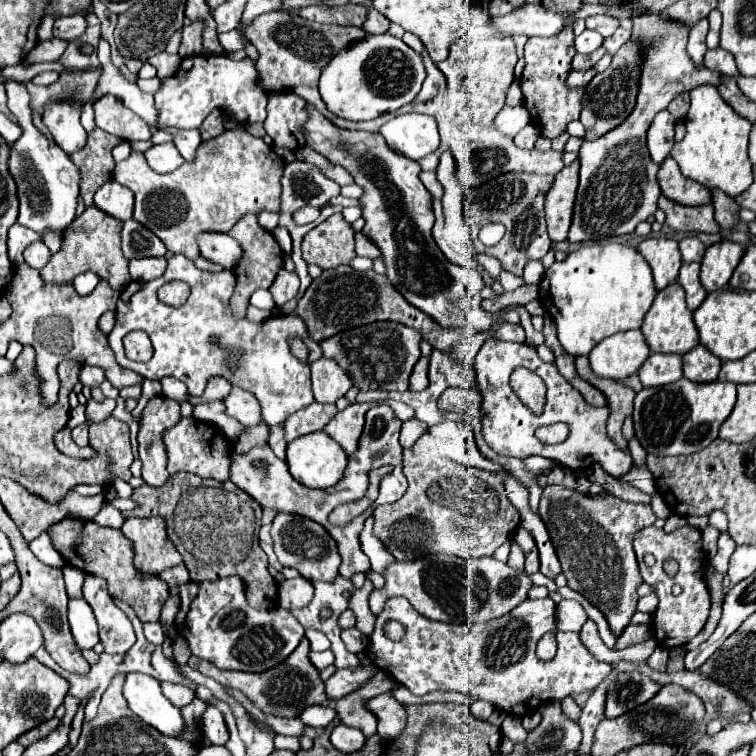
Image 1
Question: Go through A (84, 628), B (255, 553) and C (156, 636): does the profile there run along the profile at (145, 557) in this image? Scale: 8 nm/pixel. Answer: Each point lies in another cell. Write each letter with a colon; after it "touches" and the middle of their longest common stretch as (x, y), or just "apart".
A: apart
B: touches (166, 531)
C: apart

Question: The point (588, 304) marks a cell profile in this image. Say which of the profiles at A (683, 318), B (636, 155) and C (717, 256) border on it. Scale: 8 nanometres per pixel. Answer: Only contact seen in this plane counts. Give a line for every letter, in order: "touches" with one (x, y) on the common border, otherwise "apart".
A: touches (648, 310)
B: touches (600, 240)
C: apart

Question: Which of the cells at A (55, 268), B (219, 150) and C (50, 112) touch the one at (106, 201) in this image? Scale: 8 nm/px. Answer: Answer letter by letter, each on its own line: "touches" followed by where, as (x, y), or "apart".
A: touches (107, 213)
B: touches (127, 188)
C: apart

